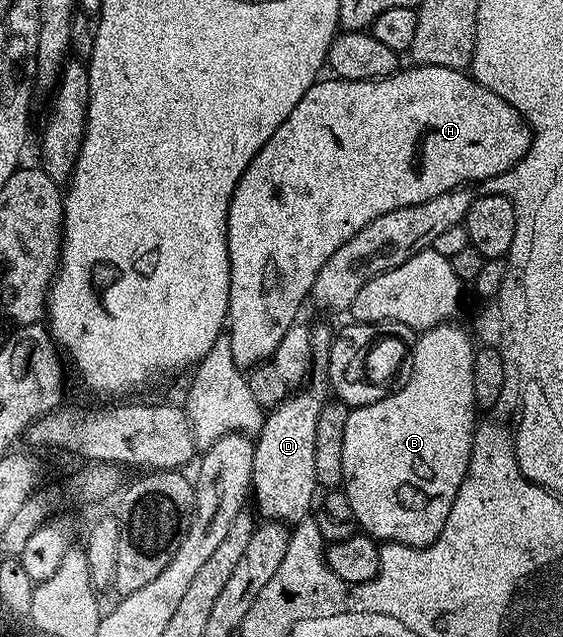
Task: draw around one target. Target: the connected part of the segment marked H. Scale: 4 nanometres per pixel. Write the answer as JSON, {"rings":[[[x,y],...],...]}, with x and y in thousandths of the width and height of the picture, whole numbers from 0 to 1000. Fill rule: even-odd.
{"rings":[[[739,100],[723,107],[712,105],[694,119],[677,126],[607,126],[602,122],[563,124],[561,130],[536,148],[536,160],[515,173],[515,185],[480,210],[480,223],[458,235],[458,242],[444,254],[444,261],[430,273],[423,292],[412,306],[405,331],[405,403],[409,405],[409,468],[405,469],[405,499],[401,526],[409,531],[409,556],[416,556],[416,568],[423,576],[446,581],[455,573],[481,567],[487,549],[494,549],[494,537],[501,537],[501,524],[528,507],[533,476],[549,469],[558,436],[565,436],[565,424],[579,418],[579,405],[600,392],[643,355],[664,349],[679,336],[693,336],[693,330],[707,330],[721,323],[735,323],[742,317],[757,317],[764,311],[778,311],[778,305],[792,305],[808,295],[838,292],[838,287],[858,286],[893,270],[904,270],[922,254],[945,226],[945,203],[924,184],[924,174],[906,166],[877,141],[863,141],[829,111],[792,104],[764,104]]]}

